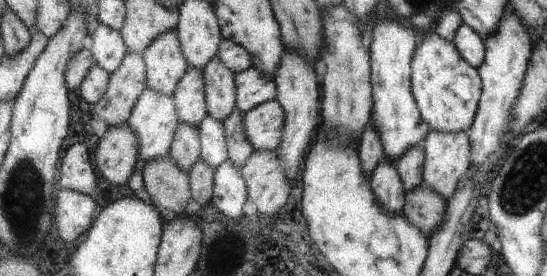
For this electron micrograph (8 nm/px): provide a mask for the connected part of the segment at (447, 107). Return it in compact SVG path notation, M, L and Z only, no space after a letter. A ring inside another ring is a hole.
M437 33L422 34L412 63L412 91L423 120L439 132L454 133L469 130L478 114L482 99L482 76L467 62L454 42Z

